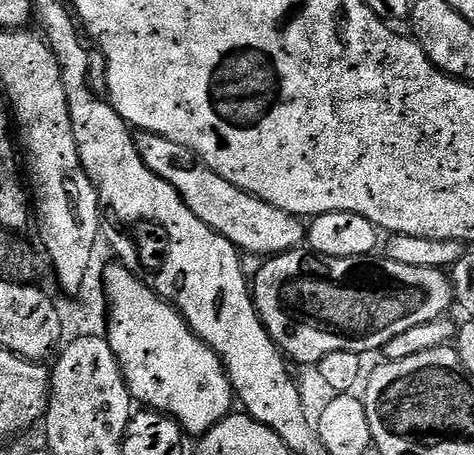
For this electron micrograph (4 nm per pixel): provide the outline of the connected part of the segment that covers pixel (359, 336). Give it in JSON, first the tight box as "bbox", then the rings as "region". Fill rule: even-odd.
{"bbox":[251,249,454,367],"region":[[[297,249],[271,256],[259,266],[258,272],[253,274],[251,286],[256,311],[277,347],[291,362],[296,361],[302,367],[312,367],[318,365],[322,357],[334,352],[354,352],[359,355],[366,355],[374,350],[377,352],[400,333],[409,332],[410,329],[417,328],[418,325],[426,325],[430,321],[441,319],[448,313],[446,311],[449,308],[453,308],[454,296],[451,280],[443,270],[434,267],[402,265],[401,262],[394,262],[393,259],[387,257],[376,258],[377,256],[374,255],[362,258],[326,258],[304,249]]]}

